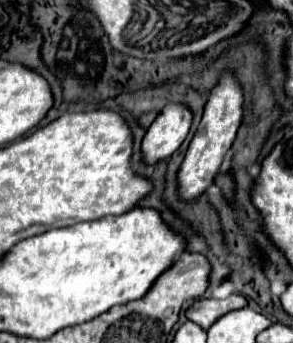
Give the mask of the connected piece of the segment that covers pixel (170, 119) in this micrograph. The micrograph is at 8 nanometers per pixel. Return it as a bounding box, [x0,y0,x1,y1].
[141,102,193,164]

